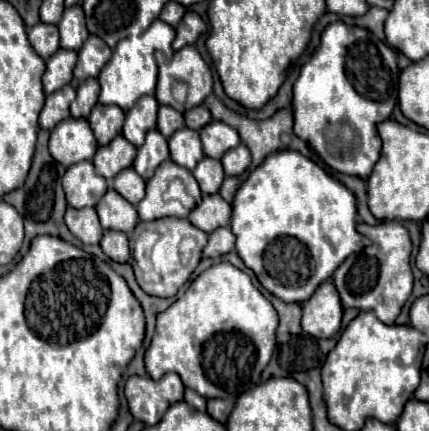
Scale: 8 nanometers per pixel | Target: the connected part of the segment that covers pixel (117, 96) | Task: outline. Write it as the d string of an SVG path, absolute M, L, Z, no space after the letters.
M156 19L142 35L122 39L114 49L112 59L104 65L104 69L98 75L98 83L100 83L98 103L118 105L120 109L128 111L128 109L134 107L136 99L140 99L142 95L154 95L156 79L158 79L158 65L156 65L154 53L162 51L164 55L172 57L172 53L174 53L172 51L174 35L176 35L176 31L172 27L168 27L164 21Z

